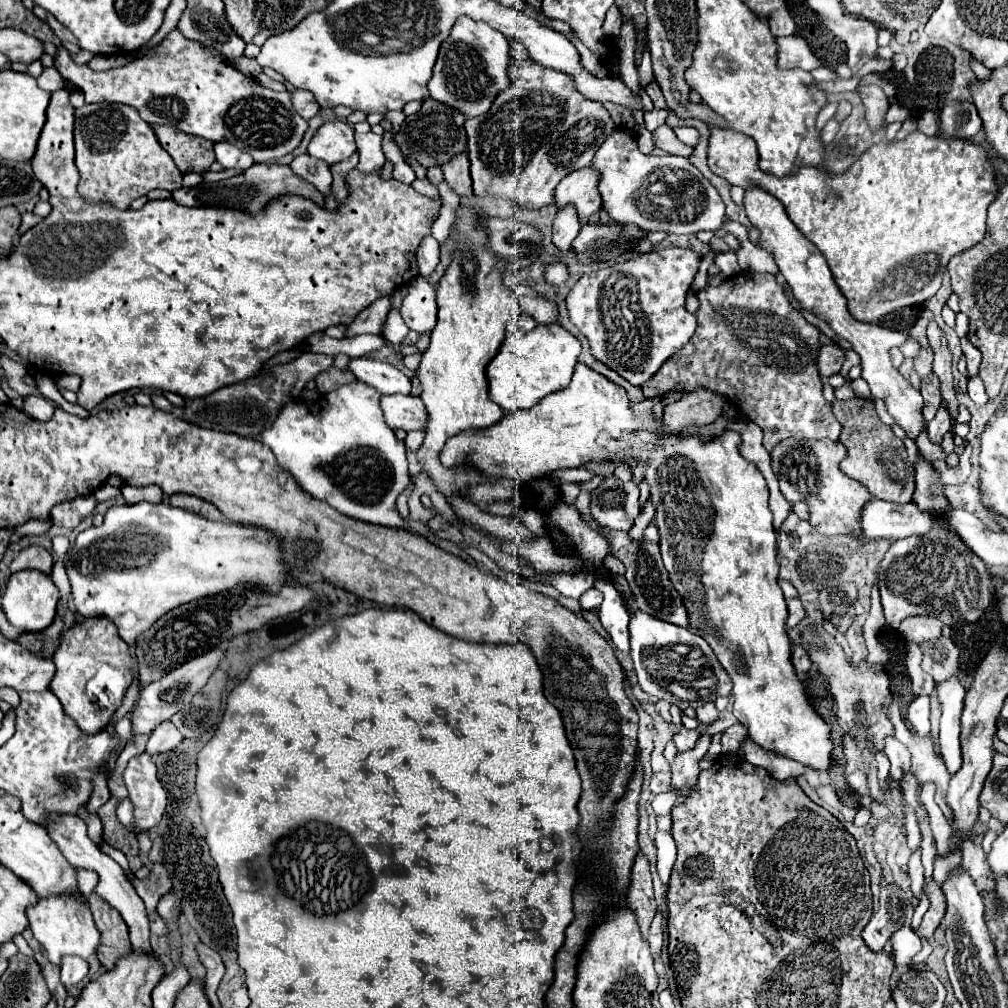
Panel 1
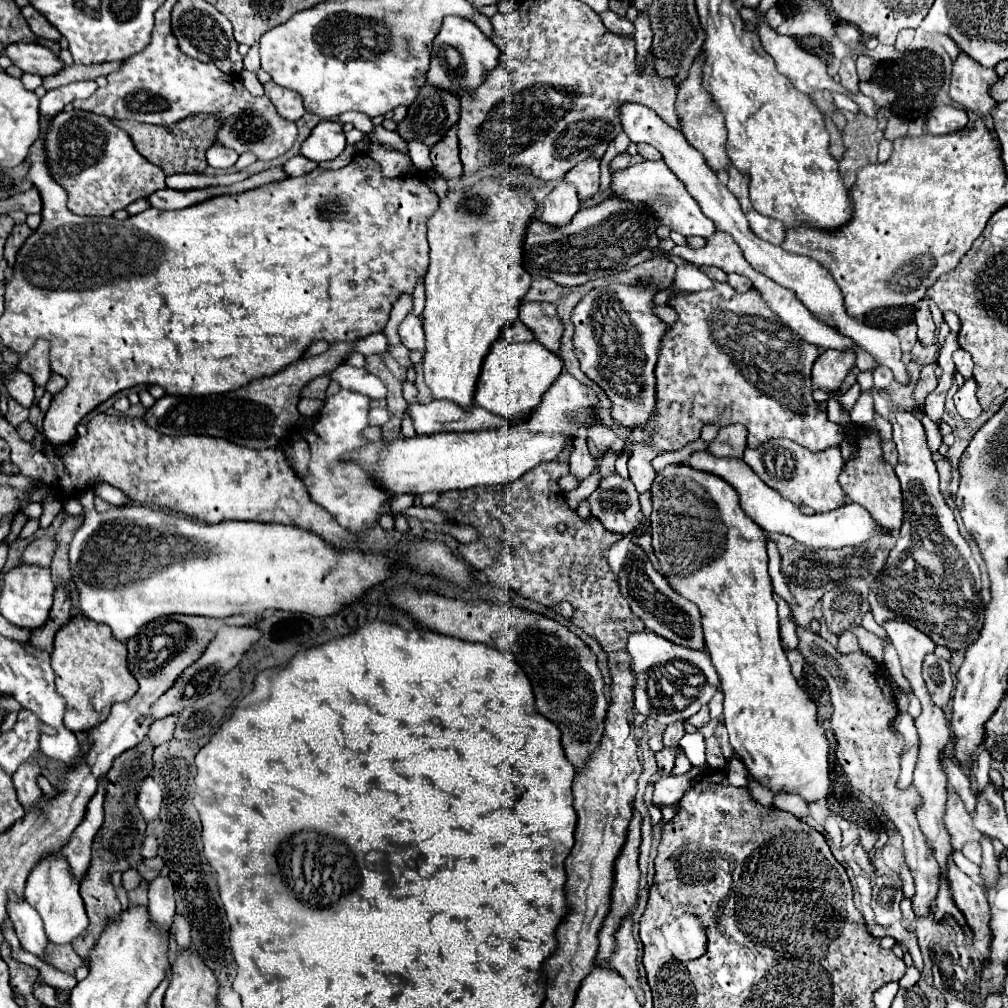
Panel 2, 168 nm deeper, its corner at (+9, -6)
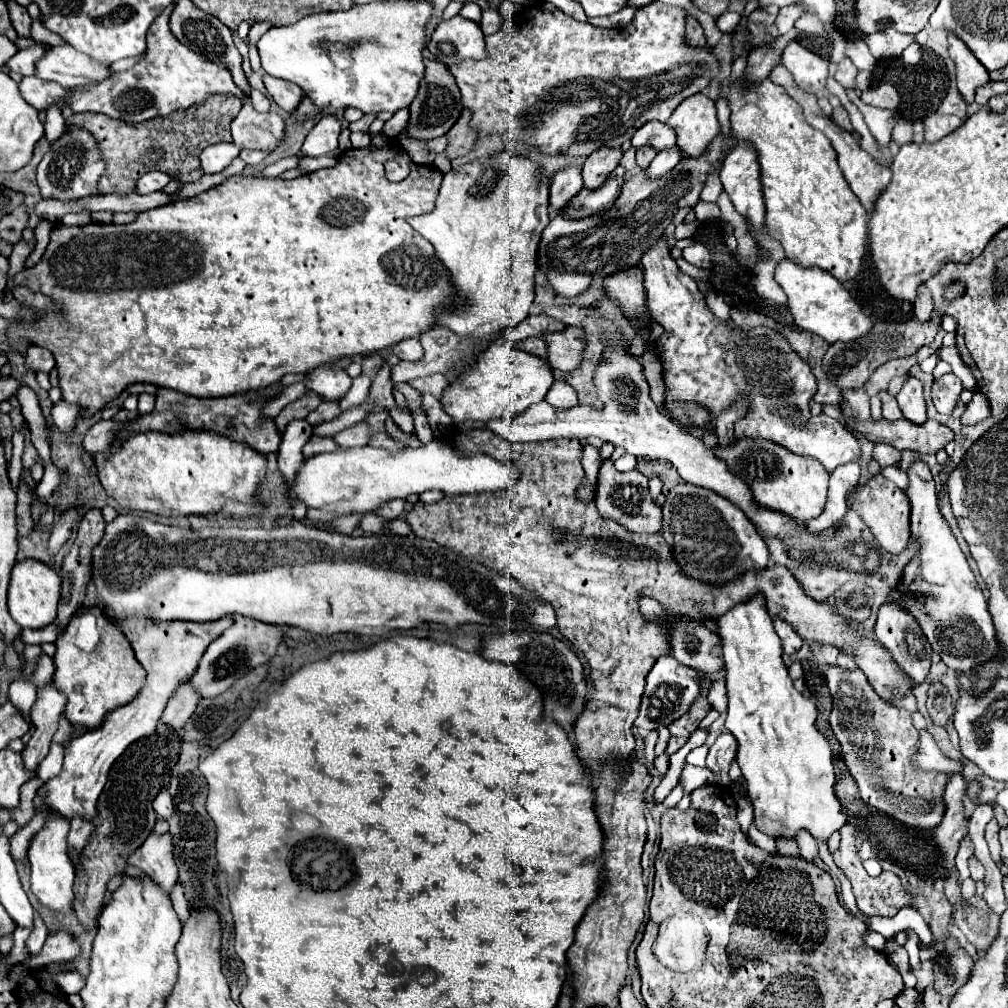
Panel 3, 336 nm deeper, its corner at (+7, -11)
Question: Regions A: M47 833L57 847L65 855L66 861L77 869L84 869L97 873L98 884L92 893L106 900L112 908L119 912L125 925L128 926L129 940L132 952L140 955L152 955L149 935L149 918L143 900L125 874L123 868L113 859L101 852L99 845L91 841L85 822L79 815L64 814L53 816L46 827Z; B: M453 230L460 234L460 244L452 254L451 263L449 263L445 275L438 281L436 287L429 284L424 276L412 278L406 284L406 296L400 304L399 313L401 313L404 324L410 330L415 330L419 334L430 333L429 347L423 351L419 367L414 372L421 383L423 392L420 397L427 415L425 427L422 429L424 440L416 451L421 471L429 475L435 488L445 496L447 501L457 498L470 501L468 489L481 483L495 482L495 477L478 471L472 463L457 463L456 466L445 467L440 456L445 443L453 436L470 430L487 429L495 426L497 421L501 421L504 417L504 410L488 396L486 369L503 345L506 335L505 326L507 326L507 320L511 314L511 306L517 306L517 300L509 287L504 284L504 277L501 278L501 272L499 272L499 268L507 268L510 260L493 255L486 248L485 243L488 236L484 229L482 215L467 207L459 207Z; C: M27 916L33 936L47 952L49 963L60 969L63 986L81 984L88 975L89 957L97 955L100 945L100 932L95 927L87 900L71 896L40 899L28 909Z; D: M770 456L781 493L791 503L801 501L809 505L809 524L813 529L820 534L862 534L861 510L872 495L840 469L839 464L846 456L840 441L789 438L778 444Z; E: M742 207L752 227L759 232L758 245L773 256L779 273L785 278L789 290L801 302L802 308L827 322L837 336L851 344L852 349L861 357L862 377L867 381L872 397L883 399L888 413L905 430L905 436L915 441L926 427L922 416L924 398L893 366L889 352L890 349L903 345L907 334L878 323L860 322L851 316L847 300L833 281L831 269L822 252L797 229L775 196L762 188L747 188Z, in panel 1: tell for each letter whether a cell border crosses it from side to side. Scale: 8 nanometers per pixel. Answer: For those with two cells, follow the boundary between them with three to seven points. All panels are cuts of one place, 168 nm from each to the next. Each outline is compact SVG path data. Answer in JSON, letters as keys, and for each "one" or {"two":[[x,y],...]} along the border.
{"A":"one","B":{"two":[[436,287],[437,314],[435,325],[430,333]]},"C":{"two":[[87,961],[77,955],[66,955],[61,960],[60,968]]},"D":"one","E":"one"}

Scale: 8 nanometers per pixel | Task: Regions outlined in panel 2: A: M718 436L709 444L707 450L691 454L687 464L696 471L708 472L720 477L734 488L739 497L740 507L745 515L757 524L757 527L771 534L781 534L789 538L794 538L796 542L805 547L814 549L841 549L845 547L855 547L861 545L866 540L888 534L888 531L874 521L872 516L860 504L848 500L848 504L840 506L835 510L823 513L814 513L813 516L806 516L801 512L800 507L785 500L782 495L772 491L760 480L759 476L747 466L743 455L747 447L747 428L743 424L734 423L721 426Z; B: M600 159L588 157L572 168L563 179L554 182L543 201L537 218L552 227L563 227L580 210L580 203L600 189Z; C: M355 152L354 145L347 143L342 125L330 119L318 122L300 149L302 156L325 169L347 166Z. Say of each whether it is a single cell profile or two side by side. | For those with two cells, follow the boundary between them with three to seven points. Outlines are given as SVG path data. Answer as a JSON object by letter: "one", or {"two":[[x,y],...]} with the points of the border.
{"A":{"two":[[706,451],[721,458],[723,456],[735,456],[742,459]]},"B":{"two":[[562,179],[568,181],[575,188],[581,201]]},"C":{"two":[[347,143],[335,157],[319,163]]}}

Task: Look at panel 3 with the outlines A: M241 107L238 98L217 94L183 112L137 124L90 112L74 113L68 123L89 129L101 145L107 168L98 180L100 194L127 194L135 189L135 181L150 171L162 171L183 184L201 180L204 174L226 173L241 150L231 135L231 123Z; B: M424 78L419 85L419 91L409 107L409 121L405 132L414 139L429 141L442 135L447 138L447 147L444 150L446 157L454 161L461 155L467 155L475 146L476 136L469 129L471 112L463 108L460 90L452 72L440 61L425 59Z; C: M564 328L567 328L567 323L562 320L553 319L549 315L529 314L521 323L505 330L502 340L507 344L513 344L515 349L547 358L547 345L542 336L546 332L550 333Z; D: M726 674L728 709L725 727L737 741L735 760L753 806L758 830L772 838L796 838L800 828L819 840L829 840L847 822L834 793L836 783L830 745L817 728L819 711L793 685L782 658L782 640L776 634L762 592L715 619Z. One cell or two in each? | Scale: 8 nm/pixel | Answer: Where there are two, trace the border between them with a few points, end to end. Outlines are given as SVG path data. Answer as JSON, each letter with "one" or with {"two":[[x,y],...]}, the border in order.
{"A":{"two":[[232,142],[225,141],[209,144],[199,154],[201,169],[205,173]]},"B":{"two":[[463,108],[454,124],[445,133],[445,136]]},"C":{"two":[[541,336],[528,336],[513,344]]},"D":"one"}

